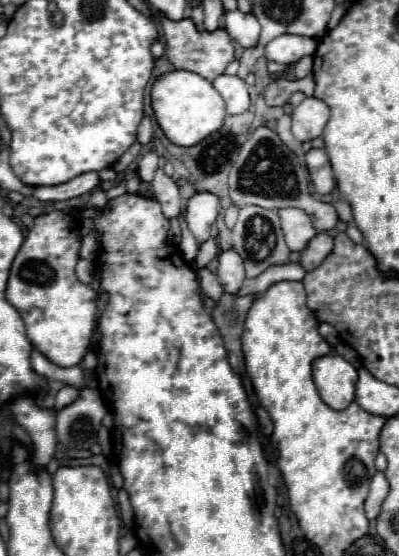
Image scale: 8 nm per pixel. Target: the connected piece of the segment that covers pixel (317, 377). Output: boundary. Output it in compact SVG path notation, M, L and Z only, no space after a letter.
M323 355L313 361L313 381L321 399L335 411L355 399L357 369L341 355Z

